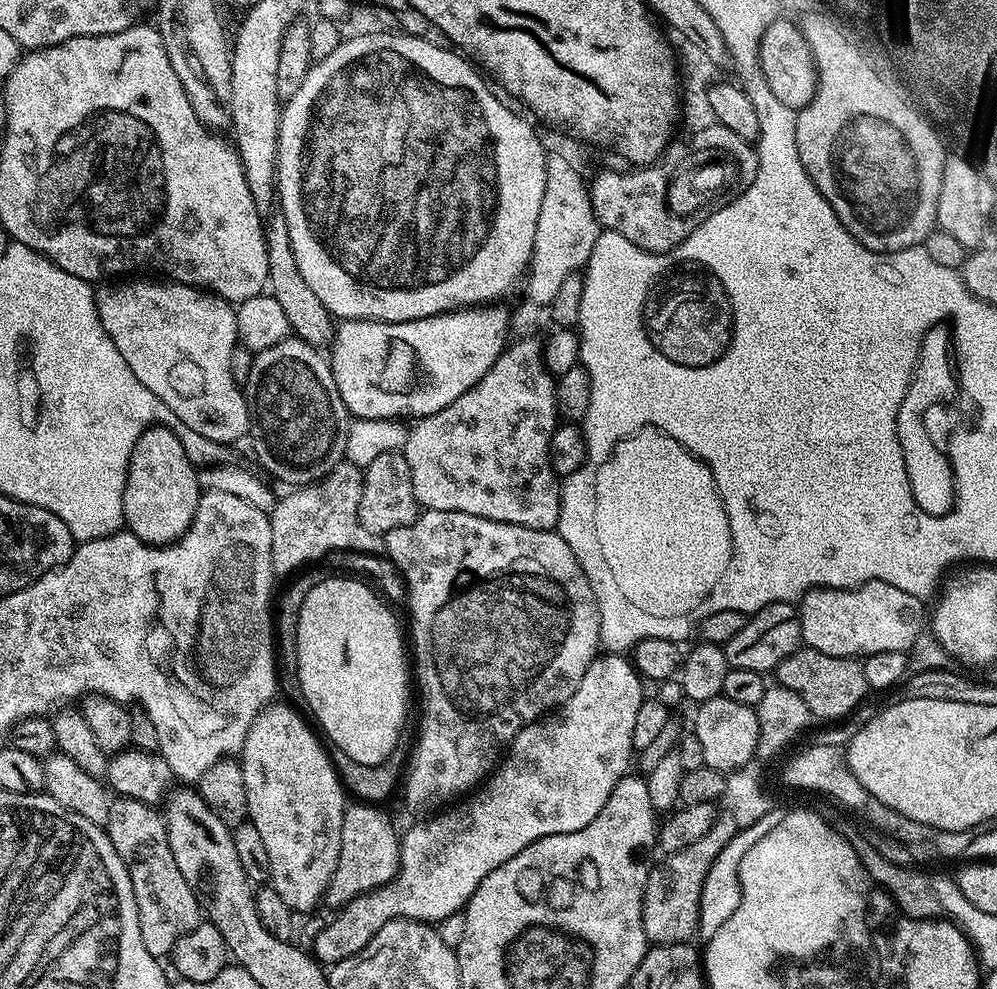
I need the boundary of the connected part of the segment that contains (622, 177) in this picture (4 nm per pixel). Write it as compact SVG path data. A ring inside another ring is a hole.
M656 164L624 171L628 172L604 172L597 178L596 185L591 185L592 204L601 225L609 232L622 234L622 238L628 238L630 242L634 242L634 246L638 246L644 252L655 252L657 254L675 252L676 247L688 236L690 224L687 224L689 221L685 217L676 215L668 208L669 173L664 173L660 166Z

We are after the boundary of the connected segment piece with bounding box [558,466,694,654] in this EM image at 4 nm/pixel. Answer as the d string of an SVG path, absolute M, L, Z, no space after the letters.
M585 466L579 472L567 476L563 481L560 490L560 523L558 531L560 537L570 546L570 550L574 550L574 554L580 559L586 578L596 595L598 610L600 611L601 645L609 653L624 654L627 648L628 651L635 649L636 645L650 638L666 638L667 640L684 642L684 639L691 632L693 635L694 632L693 621L687 615L654 617L650 614L636 612L636 608L632 608L632 604L628 604L628 600L624 600L624 596L620 596L620 588L616 588L616 584L612 584L612 576L608 576L608 572L600 572L600 568L604 568L604 564L600 564L600 560L596 560L596 556L592 556L592 552L588 552L588 556L584 556L584 540L588 540L589 534L589 532L584 532L584 526L588 522L586 514L592 511L593 493L589 491L589 488L595 474L595 467Z

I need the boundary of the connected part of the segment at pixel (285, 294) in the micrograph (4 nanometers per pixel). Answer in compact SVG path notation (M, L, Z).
M276 214L266 224L266 244L268 247L268 284L271 295L276 296L289 319L291 331L299 339L313 346L327 345L334 335L334 317L322 302L318 302L318 294L306 286L306 278L302 278L302 270L298 270L298 261L294 259L294 250L290 246L290 234L284 217Z

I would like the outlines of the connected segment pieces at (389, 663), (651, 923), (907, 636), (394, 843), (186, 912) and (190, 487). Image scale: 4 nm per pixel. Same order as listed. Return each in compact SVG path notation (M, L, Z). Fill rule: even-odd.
M343 575L332 576L329 580L317 579L316 585L306 594L306 602L302 602L302 610L298 614L298 634L296 635L296 679L298 689L304 695L308 708L312 711L311 719L320 723L319 731L326 737L328 744L338 746L342 754L354 758L359 764L377 764L392 753L399 742L400 733L404 729L407 712L410 707L408 701L408 676L410 680L410 664L404 661L404 648L406 652L406 636L400 633L400 624L391 607L381 600L363 580L359 578L345 578Z
M724 814L717 815L714 826L698 838L698 842L690 842L690 846L669 852L664 861L647 876L642 884L644 897L640 900L640 920L638 927L644 931L649 945L682 944L691 941L697 935L700 923L700 899L702 886L706 882L706 874L716 861L716 856L729 842L736 837L737 831L733 819Z
M881 580L856 588L809 588L798 601L800 638L807 647L835 656L863 658L883 652L907 653L925 631L924 604L921 597Z
M352 802L344 809L342 818L342 846L338 854L336 873L330 878L326 904L339 910L349 904L361 892L368 892L388 883L400 867L401 833L396 833L392 820L383 812L383 807L368 802Z
M117 795L115 799L108 805L106 831L114 850L118 850L118 858L126 866L126 874L130 874L130 886L134 886L142 946L152 956L164 958L182 934L188 934L202 922L202 904L190 882L182 878L178 862L174 862L161 813L153 805L129 796Z
M153 426L138 438L128 463L128 477L124 487L124 522L127 531L133 532L142 543L149 546L174 544L181 540L196 516L202 489L197 476L197 465L186 454L181 437L176 436L168 426Z

